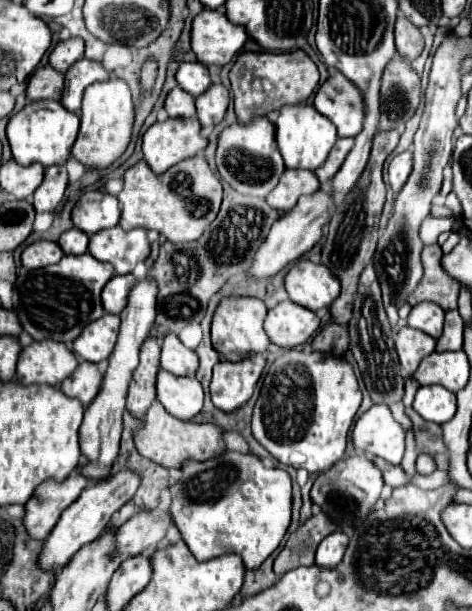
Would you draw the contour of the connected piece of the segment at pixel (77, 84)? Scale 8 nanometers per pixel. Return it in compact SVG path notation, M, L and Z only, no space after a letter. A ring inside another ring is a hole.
M79 59L67 73L65 73L65 91L61 105L67 111L77 113L81 109L81 97L85 87L89 87L95 81L109 79L109 73L103 69L101 63L93 63L89 59Z

